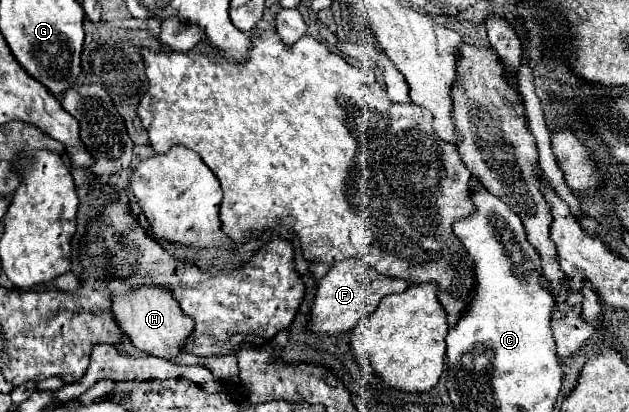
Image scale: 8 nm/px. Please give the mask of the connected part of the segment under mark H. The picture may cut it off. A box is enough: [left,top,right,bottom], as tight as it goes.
[108,276,194,358]

